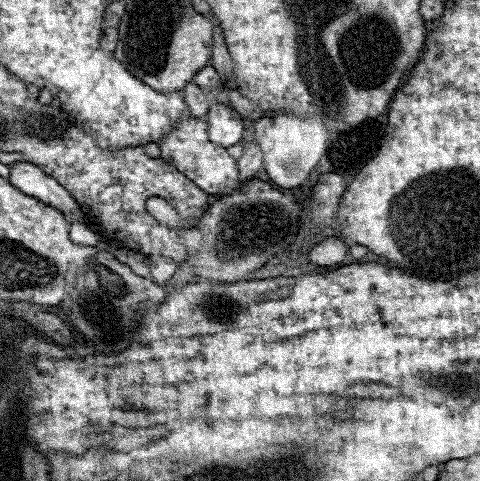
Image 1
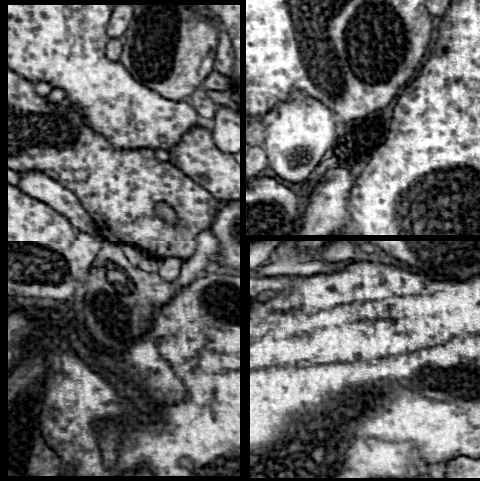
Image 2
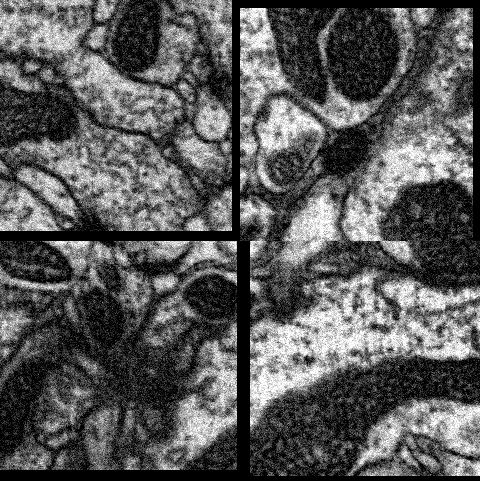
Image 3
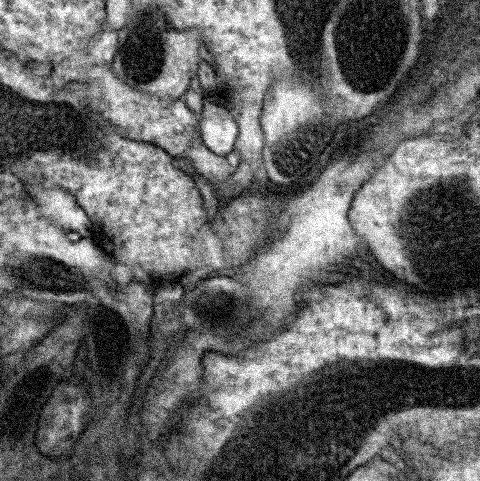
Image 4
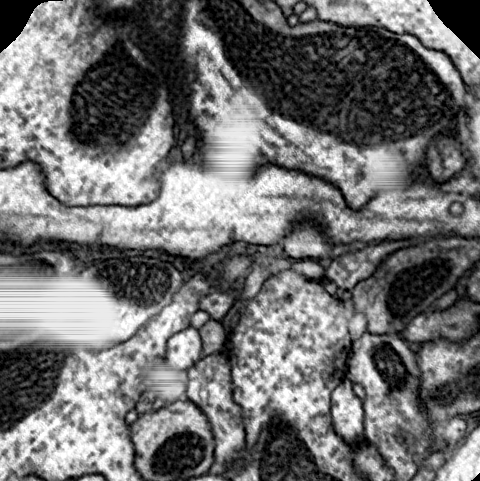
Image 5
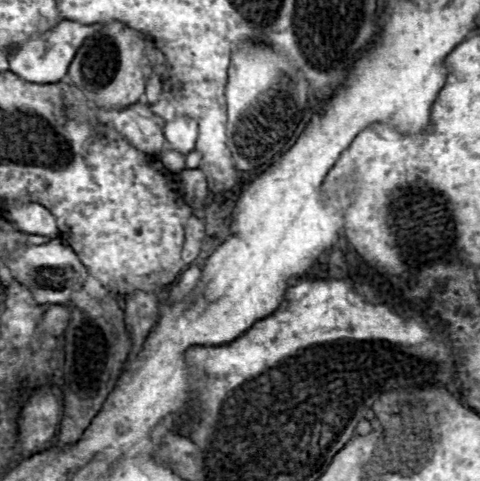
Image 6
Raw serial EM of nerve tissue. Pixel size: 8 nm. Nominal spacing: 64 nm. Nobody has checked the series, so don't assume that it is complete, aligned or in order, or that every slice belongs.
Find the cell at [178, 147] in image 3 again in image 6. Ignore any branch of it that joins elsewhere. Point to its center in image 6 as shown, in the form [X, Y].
[175, 162]

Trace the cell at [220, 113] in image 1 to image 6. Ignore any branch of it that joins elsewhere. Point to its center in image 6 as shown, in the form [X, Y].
[182, 132]

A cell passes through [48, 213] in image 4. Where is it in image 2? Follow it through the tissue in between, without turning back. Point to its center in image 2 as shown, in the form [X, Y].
[38, 186]

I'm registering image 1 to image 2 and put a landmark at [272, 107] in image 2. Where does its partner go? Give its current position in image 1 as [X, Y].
[266, 113]

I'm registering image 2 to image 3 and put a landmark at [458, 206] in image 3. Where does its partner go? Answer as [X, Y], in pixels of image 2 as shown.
[472, 193]

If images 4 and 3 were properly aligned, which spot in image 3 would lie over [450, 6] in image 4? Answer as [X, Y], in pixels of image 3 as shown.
[442, 13]

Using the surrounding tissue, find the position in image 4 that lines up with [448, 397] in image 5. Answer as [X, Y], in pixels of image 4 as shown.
[6, 300]

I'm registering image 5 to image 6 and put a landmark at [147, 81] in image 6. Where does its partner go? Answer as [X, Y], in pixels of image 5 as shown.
[168, 404]

